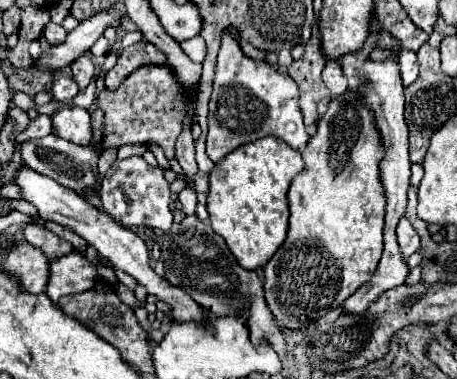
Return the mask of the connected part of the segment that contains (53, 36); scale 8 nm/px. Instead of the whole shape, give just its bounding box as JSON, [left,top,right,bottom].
[43,22,67,44]

